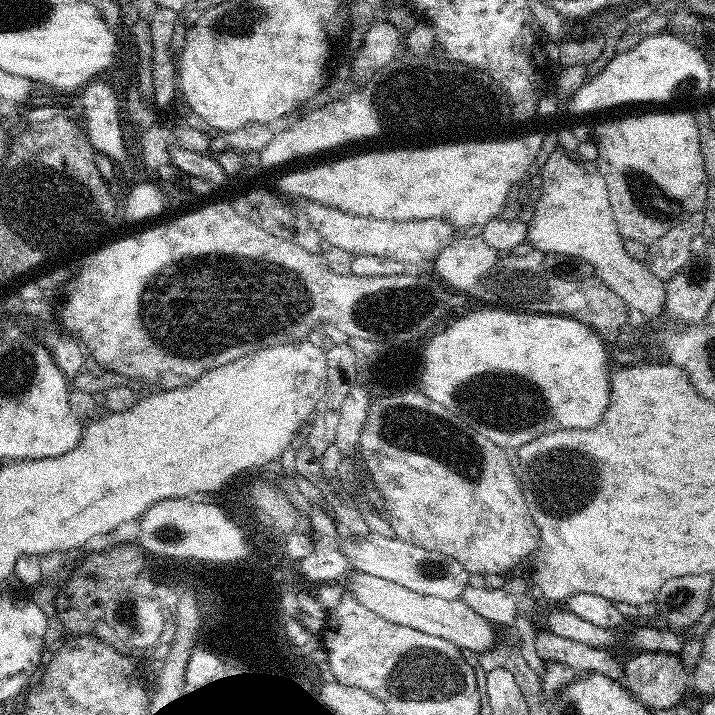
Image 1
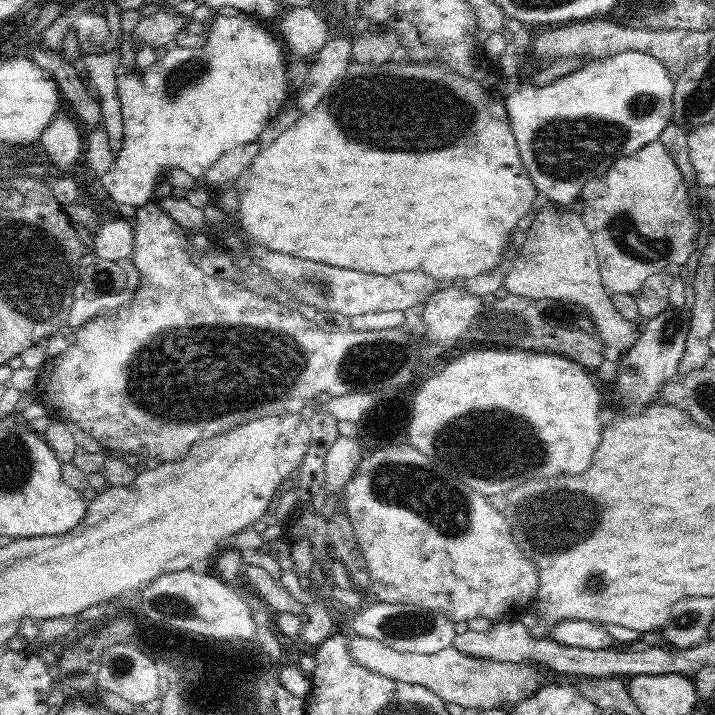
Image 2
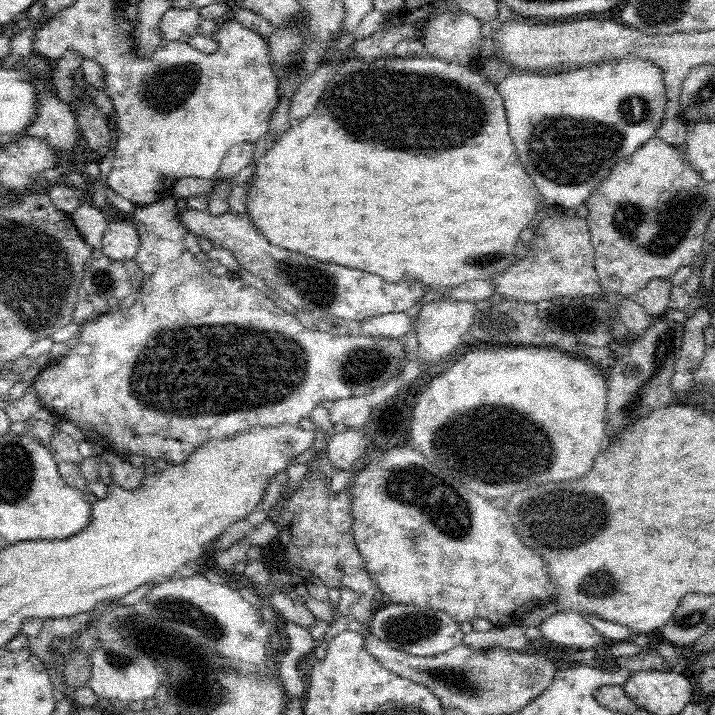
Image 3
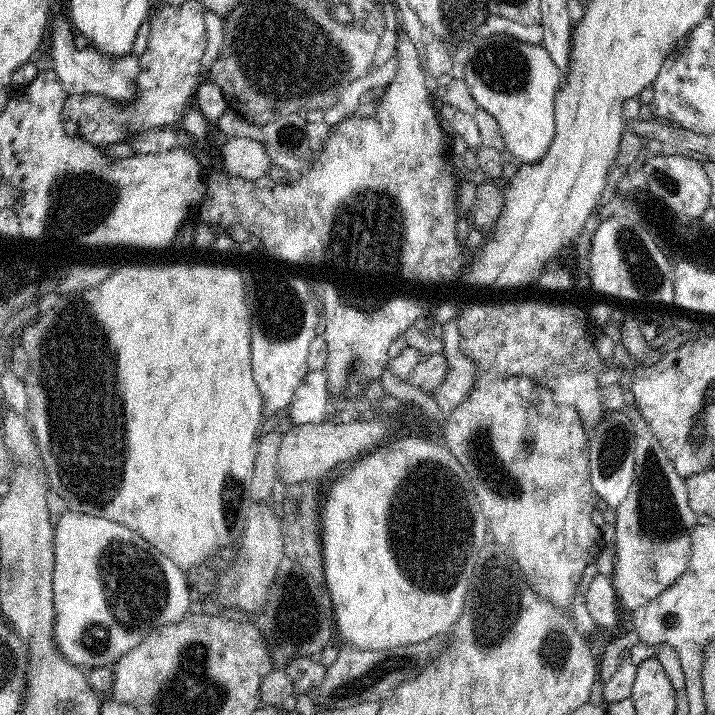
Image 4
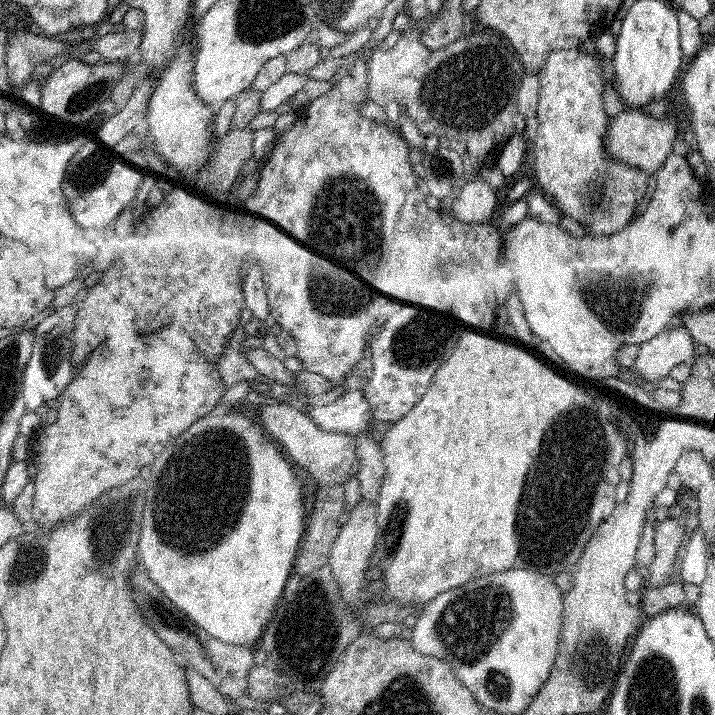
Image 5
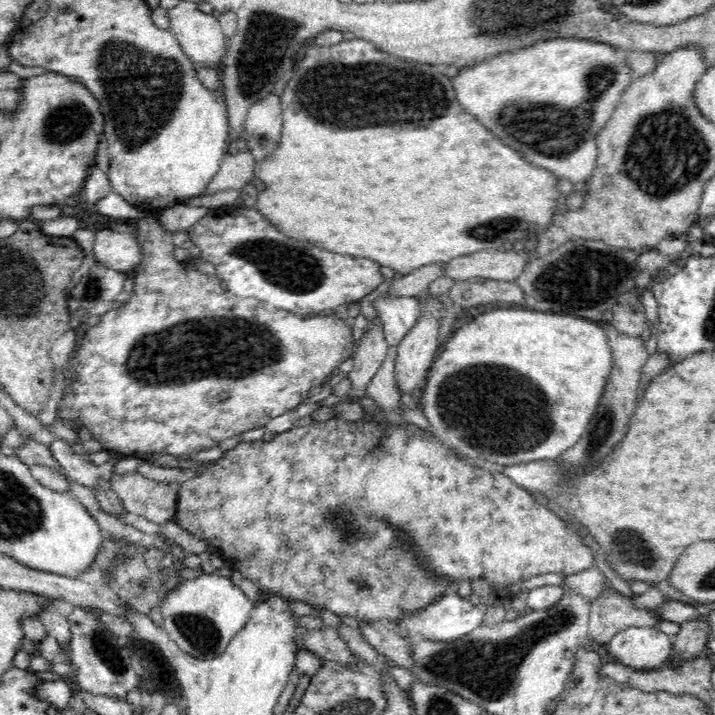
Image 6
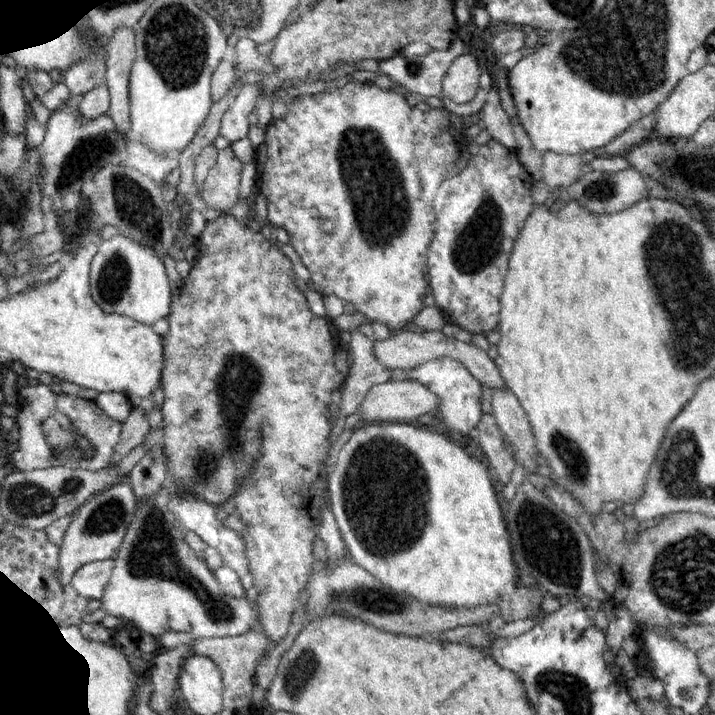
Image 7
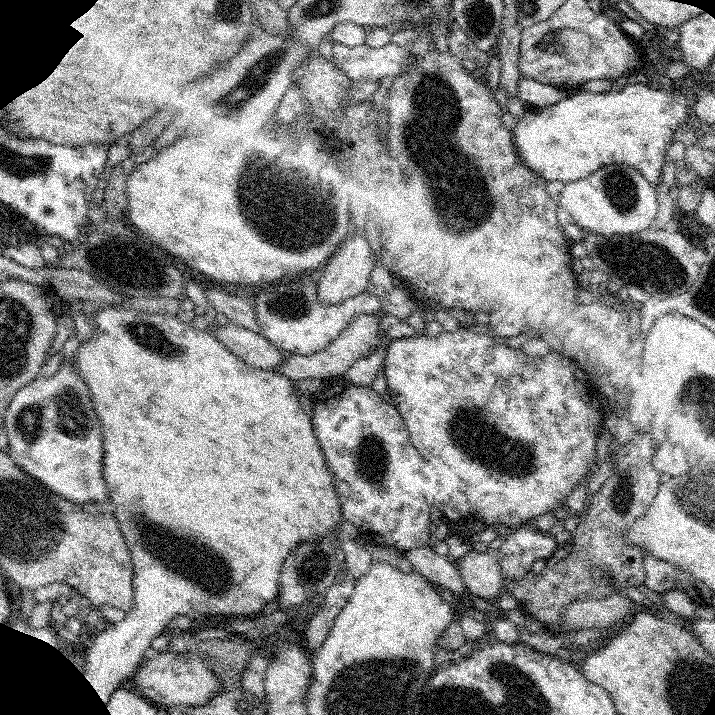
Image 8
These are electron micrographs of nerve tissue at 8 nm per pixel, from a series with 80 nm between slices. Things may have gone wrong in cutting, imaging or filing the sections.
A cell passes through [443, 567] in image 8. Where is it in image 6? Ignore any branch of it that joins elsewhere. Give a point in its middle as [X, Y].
[176, 220]

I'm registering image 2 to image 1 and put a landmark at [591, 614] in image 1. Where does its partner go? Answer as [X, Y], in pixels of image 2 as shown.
[591, 644]

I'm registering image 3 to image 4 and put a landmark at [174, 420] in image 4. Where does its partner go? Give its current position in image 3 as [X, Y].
[414, 201]

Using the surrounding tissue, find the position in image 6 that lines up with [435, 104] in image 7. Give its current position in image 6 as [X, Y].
[137, 280]

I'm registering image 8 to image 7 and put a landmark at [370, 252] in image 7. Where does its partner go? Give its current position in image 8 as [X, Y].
[451, 387]

